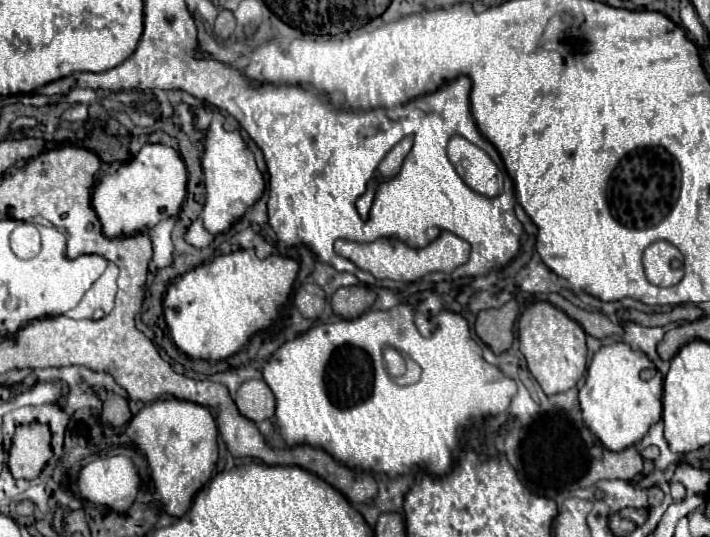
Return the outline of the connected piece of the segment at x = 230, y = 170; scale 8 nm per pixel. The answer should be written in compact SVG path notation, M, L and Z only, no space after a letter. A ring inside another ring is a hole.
M221 114L213 116L213 122L207 130L207 140L203 150L203 174L205 174L205 188L207 188L203 224L205 230L211 234L219 234L227 230L239 216L247 212L249 206L257 202L257 198L265 188L261 172L255 166L253 154L245 148L245 142L239 136L239 132L223 130Z

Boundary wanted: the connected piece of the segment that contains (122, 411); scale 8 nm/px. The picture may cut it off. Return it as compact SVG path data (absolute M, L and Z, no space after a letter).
M99 388L95 390L95 394L101 398L103 402L103 410L101 410L101 422L103 424L111 424L111 426L123 426L129 422L131 418L131 412L129 412L129 406L127 406L127 398L123 396L117 396L105 388Z

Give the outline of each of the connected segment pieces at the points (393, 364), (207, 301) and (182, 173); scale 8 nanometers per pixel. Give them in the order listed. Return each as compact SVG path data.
M385 348L383 358L387 362L387 368L391 374L403 374L405 372L405 360L395 348Z
M239 248L225 256L215 256L211 260L205 260L197 268L177 278L165 292L163 316L175 346L189 358L209 360L209 362L221 362L241 352L251 340L251 336L255 336L261 330L269 330L277 320L277 316L285 310L297 274L299 274L297 260L283 257L281 262L259 260L253 248L249 250Z
M145 144L129 162L123 162L117 172L97 176L91 208L101 220L107 238L129 236L139 230L153 228L159 220L169 218L181 210L185 200L187 170L177 150L165 144Z

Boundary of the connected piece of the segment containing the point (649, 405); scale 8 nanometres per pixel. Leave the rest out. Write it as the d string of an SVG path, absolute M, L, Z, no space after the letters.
M625 342L601 346L587 368L585 384L579 390L579 404L585 424L609 450L625 450L637 444L651 424L661 420L663 406L663 376L657 370L651 380L643 380L641 372L655 368L649 356L641 350L633 350Z

